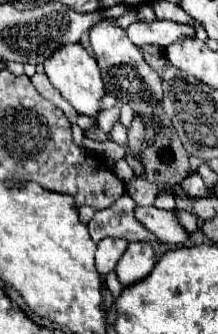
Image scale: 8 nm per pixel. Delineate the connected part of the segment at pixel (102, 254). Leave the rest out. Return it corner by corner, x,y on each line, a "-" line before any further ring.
105,238
97,244
97,252
95,252
95,268
97,274
101,278
107,276
107,272
111,272
117,264
117,260
123,256
127,248
127,240
113,240
113,238

